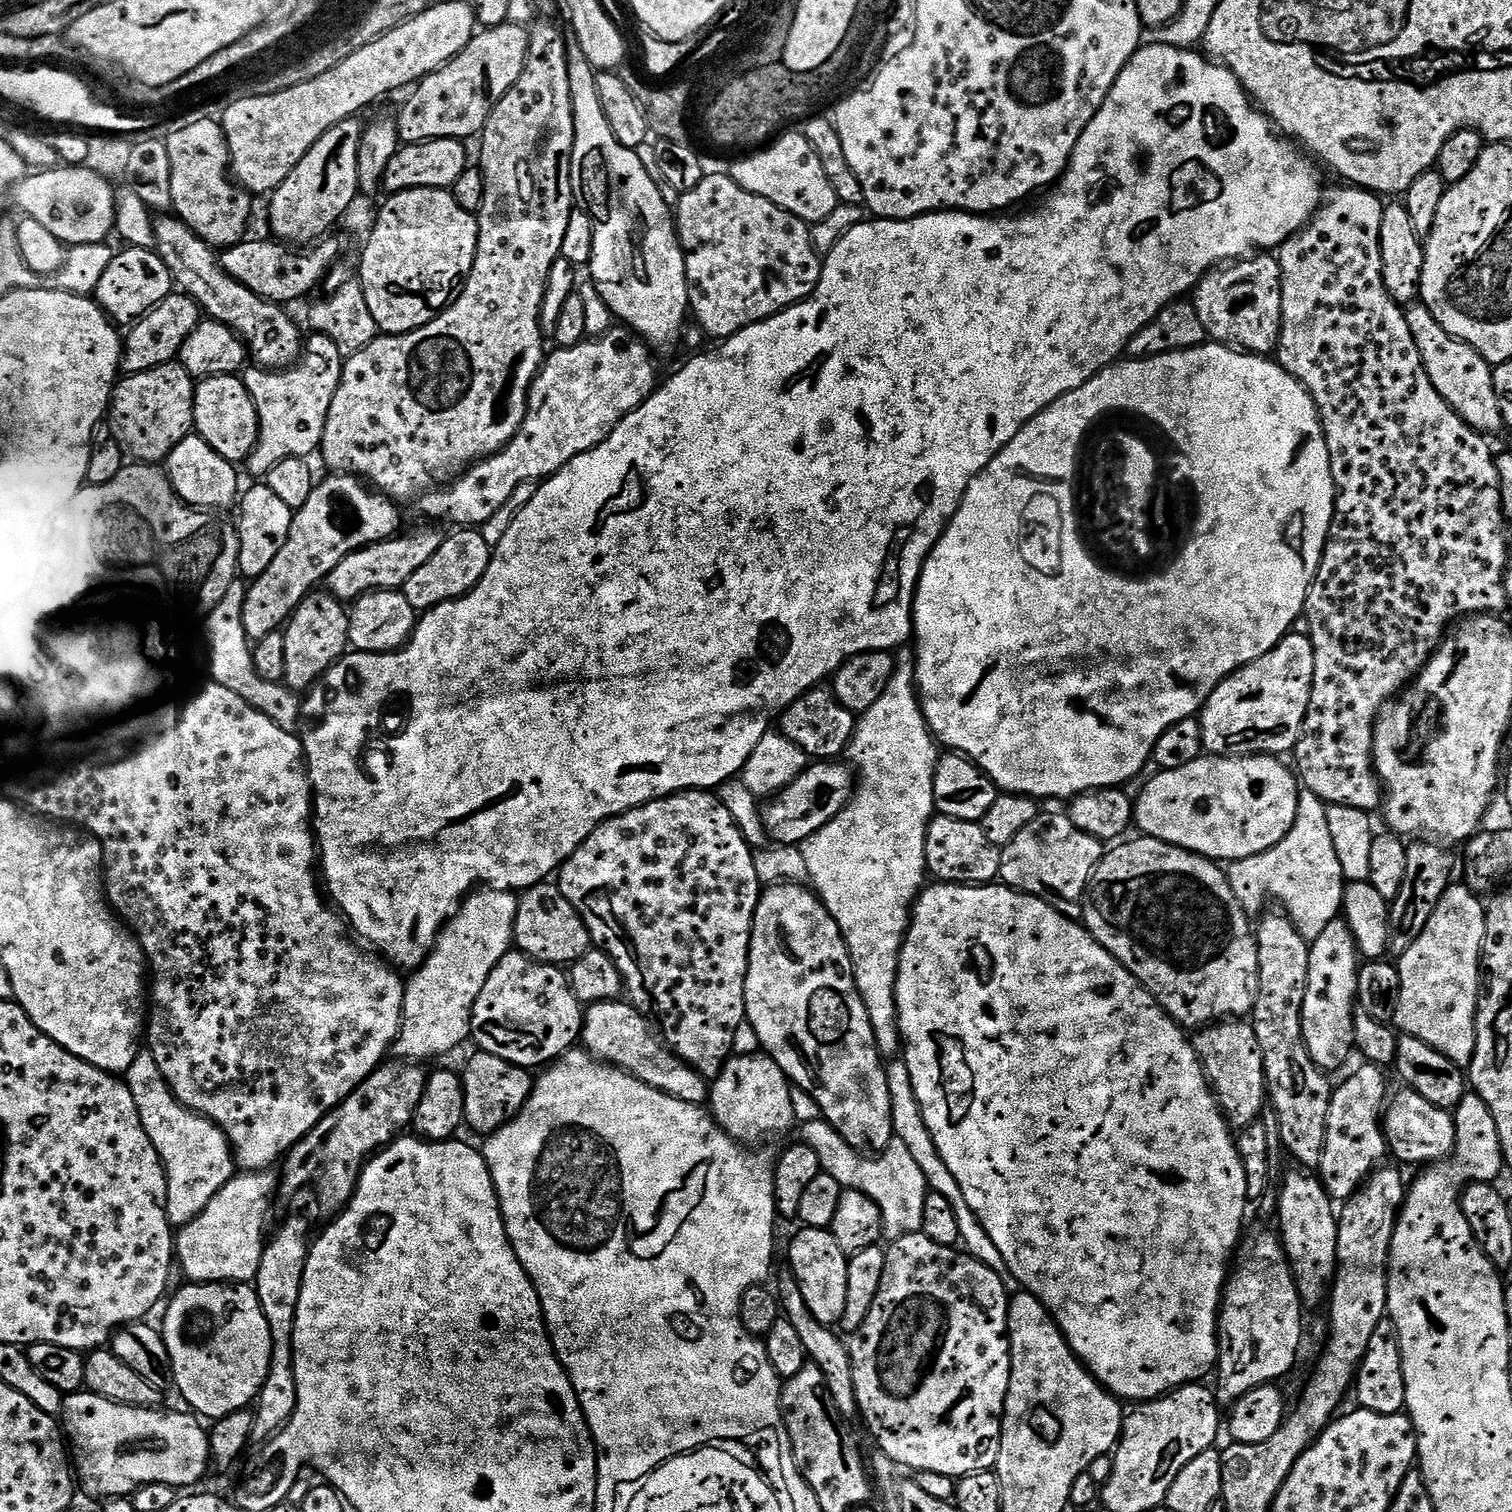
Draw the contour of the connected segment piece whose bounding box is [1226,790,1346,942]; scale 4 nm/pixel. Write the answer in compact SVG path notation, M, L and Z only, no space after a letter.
M1301 791L1298 798L1298 814L1290 834L1278 842L1270 850L1262 854L1252 856L1248 860L1237 860L1227 865L1228 881L1234 890L1234 898L1249 914L1260 914L1265 911L1268 899L1277 900L1279 907L1296 924L1298 934L1309 942L1316 940L1330 922L1341 915L1344 907L1344 889L1346 881L1343 876L1342 865L1338 862L1338 855L1334 850L1334 841L1330 836L1330 829L1327 822L1327 805L1319 800L1313 792Z

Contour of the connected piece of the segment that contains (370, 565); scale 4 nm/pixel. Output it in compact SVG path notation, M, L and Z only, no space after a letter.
M420 528L417 532L408 532L404 537L402 536L383 540L381 544L370 544L342 558L342 562L338 562L338 566L326 581L332 594L342 602L355 602L372 592L403 589L404 584L410 582L410 578L422 566L426 566L430 558L434 558L438 546L442 546L446 538L445 533L440 533L436 528Z

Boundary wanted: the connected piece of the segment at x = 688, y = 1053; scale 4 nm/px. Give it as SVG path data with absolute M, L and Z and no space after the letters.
M689 790L643 804L634 810L623 812L621 816L611 816L605 824L599 824L590 834L590 838L586 838L586 842L582 842L582 846L578 846L572 857L558 869L558 883L562 894L566 894L570 906L574 906L574 910L578 910L578 914L586 922L593 945L599 951L605 952L614 962L614 966L618 966L620 976L624 979L627 999L637 1010L651 1017L658 1028L660 1023L659 1031L665 1045L676 1053L678 1059L705 1078L716 1078L719 1075L725 1061L733 1055L734 1034L738 1034L738 1026L746 1022L744 1011L750 938L762 891L753 853L753 849L738 830L730 810L726 810L719 798L708 790Z

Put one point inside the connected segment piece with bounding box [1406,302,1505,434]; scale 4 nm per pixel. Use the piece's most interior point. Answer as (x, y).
(1461, 375)

